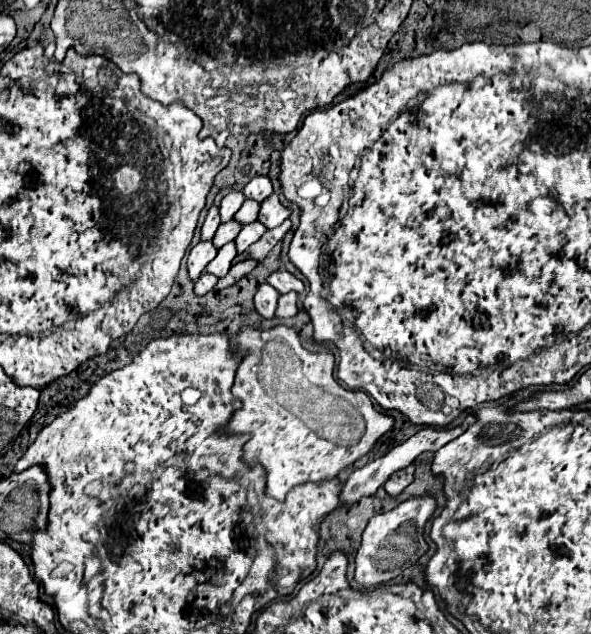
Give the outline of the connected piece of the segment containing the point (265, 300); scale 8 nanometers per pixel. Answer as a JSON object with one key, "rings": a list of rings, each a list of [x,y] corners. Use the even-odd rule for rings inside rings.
{"rings":[[[263,283],[255,293],[255,307],[263,317],[273,319],[277,309],[277,299],[279,299],[279,291],[275,291],[269,283]]]}

